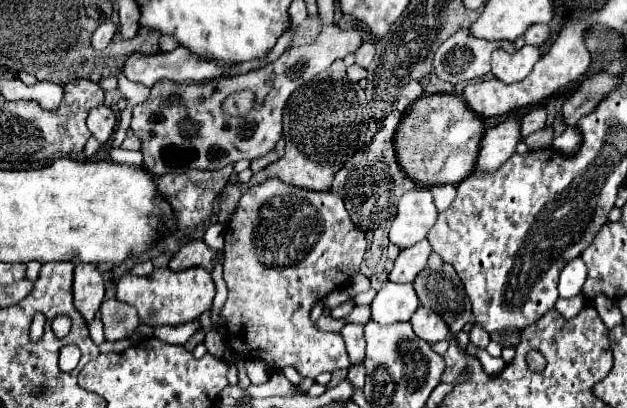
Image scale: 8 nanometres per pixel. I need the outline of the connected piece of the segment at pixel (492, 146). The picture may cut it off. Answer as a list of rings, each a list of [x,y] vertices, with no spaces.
[[[507,118],[505,122],[489,128],[481,140],[475,172],[491,174],[491,170],[499,168],[515,152],[517,142],[519,142],[519,120]]]

